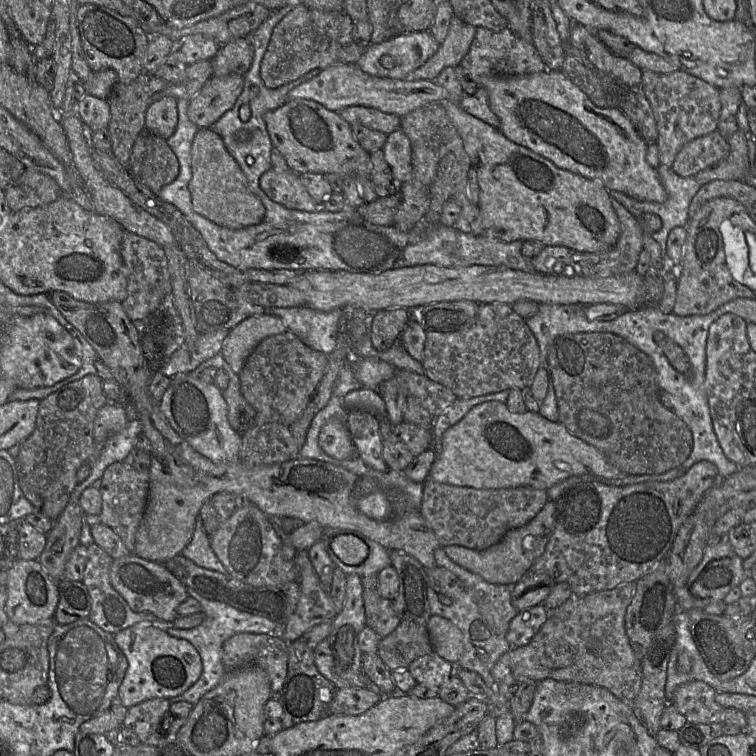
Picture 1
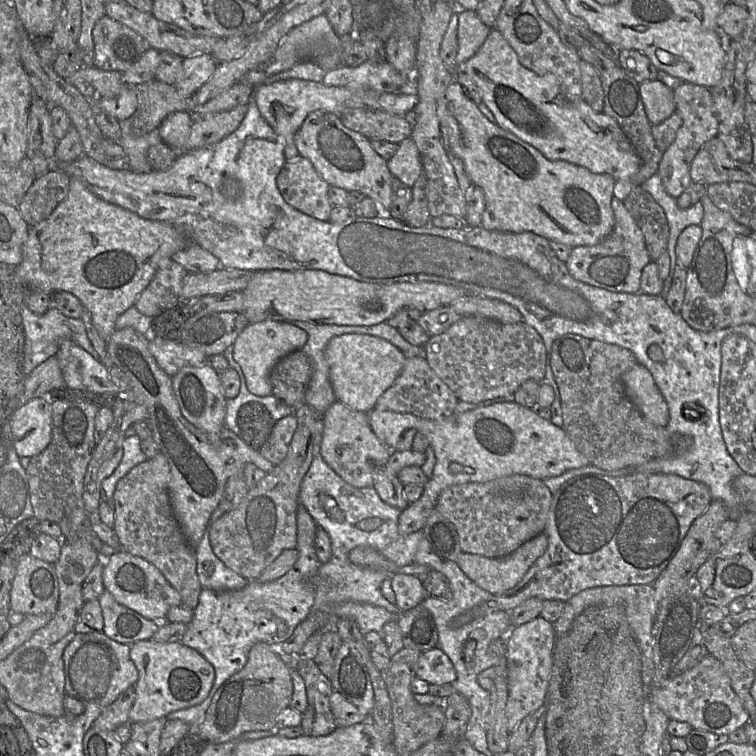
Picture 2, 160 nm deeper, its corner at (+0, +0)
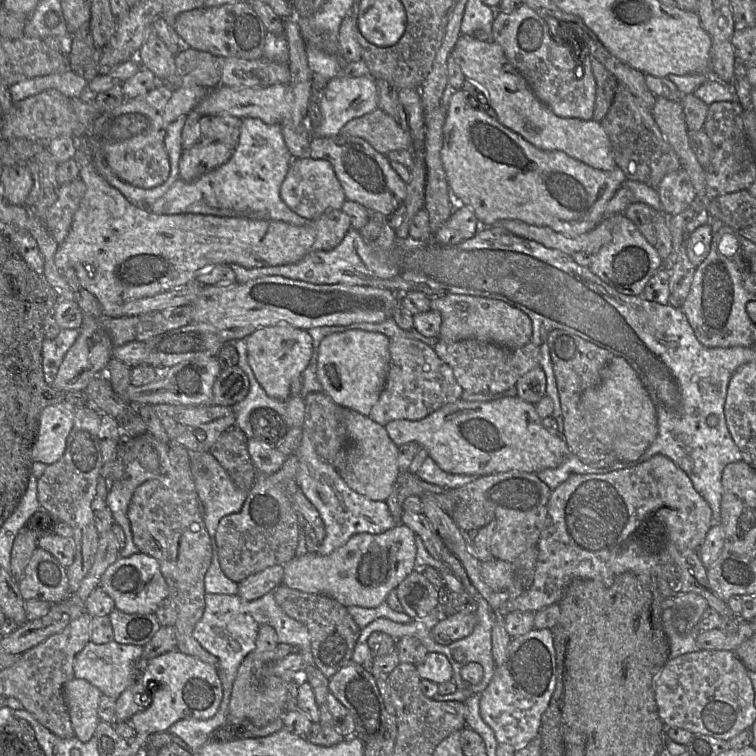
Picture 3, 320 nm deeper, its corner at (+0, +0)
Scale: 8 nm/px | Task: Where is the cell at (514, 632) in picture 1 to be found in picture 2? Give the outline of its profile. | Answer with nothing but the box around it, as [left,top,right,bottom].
[506,616,556,733]

